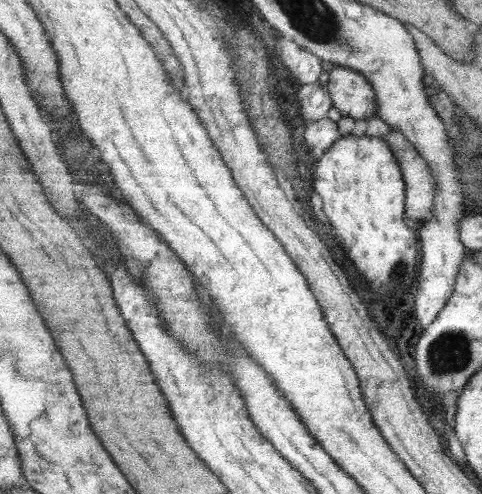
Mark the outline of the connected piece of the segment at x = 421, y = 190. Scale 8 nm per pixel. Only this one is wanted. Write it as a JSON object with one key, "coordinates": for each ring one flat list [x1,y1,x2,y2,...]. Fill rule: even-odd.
{"coordinates":[[391,127,384,139,396,155,407,181,407,216,419,222,427,220,434,212,438,196,435,173,432,173,428,160,423,158,402,130]]}

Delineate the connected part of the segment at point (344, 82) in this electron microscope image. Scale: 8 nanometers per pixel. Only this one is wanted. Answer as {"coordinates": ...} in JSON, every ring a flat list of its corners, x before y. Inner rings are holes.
{"coordinates":[[334,65,329,71,327,85,334,107,341,112,342,117,350,116,357,120,366,120,368,116,376,116,376,90,361,73,347,67]]}

